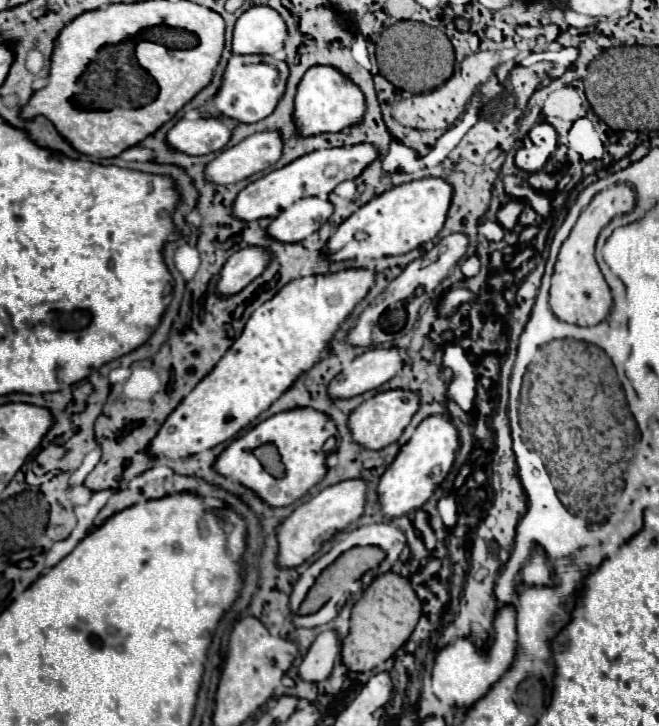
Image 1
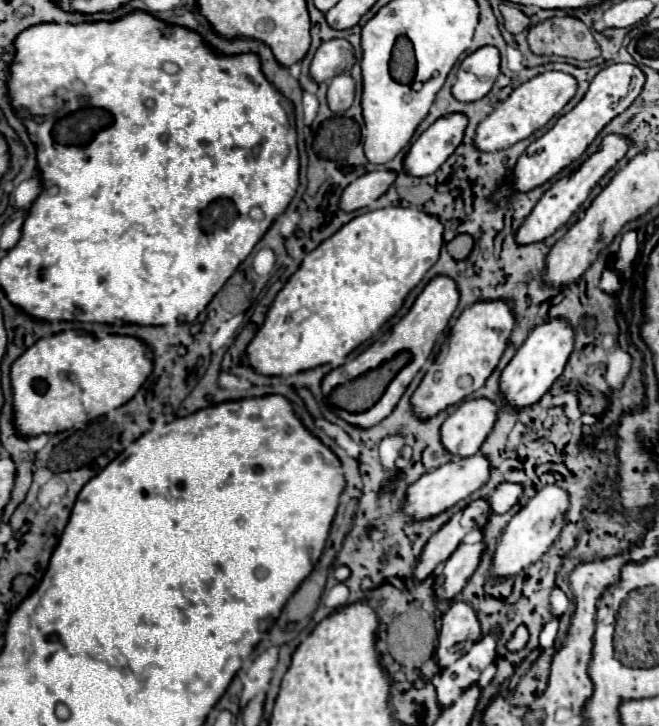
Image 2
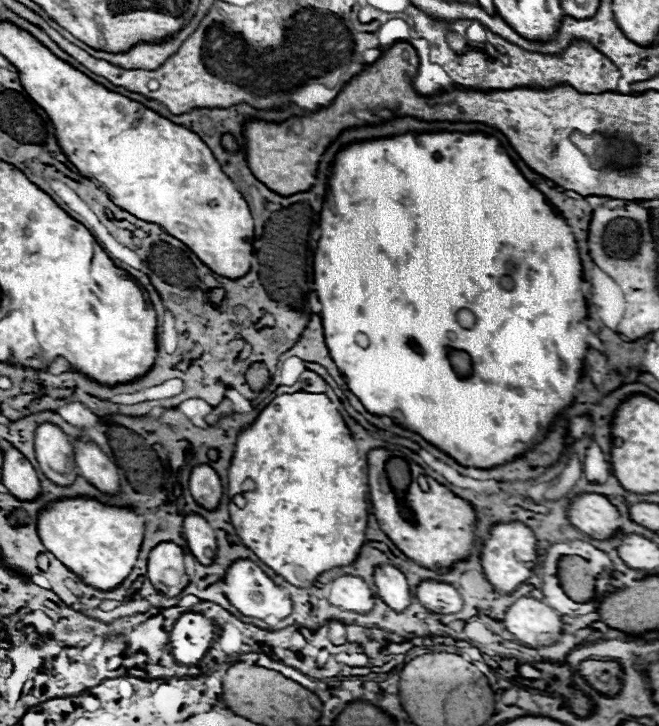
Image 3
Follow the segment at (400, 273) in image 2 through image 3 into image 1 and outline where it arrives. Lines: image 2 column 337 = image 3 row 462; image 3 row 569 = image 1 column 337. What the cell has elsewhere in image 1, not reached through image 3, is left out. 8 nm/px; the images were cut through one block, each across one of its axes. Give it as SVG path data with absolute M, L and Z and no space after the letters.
M348 268L332 274L300 276L282 286L272 300L264 302L260 308L252 312L240 338L228 348L228 352L220 358L220 362L212 368L212 372L206 378L202 378L198 386L166 418L160 432L150 442L148 448L150 456L178 458L184 454L196 454L236 436L236 432L248 426L264 410L268 410L270 404L276 402L296 382L298 376L302 376L312 366L316 366L324 356L328 356L332 338L336 336L348 314L366 298L374 282L376 282L376 270Z

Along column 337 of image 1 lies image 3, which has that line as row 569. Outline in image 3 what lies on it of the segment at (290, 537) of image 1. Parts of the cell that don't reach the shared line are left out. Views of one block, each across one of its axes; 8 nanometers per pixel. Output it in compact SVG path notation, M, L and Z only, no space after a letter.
M522 522L496 524L482 548L482 568L488 582L502 594L512 594L520 584L532 576L532 568L538 564L538 540L534 532Z

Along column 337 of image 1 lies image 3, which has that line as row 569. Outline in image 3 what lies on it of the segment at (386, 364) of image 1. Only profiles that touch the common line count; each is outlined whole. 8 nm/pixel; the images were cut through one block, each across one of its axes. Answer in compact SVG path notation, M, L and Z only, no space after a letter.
M388 564L378 566L374 572L374 582L378 588L378 596L388 606L392 606L392 610L400 612L400 610L406 610L410 606L412 592L410 592L406 576L398 568L388 566Z

